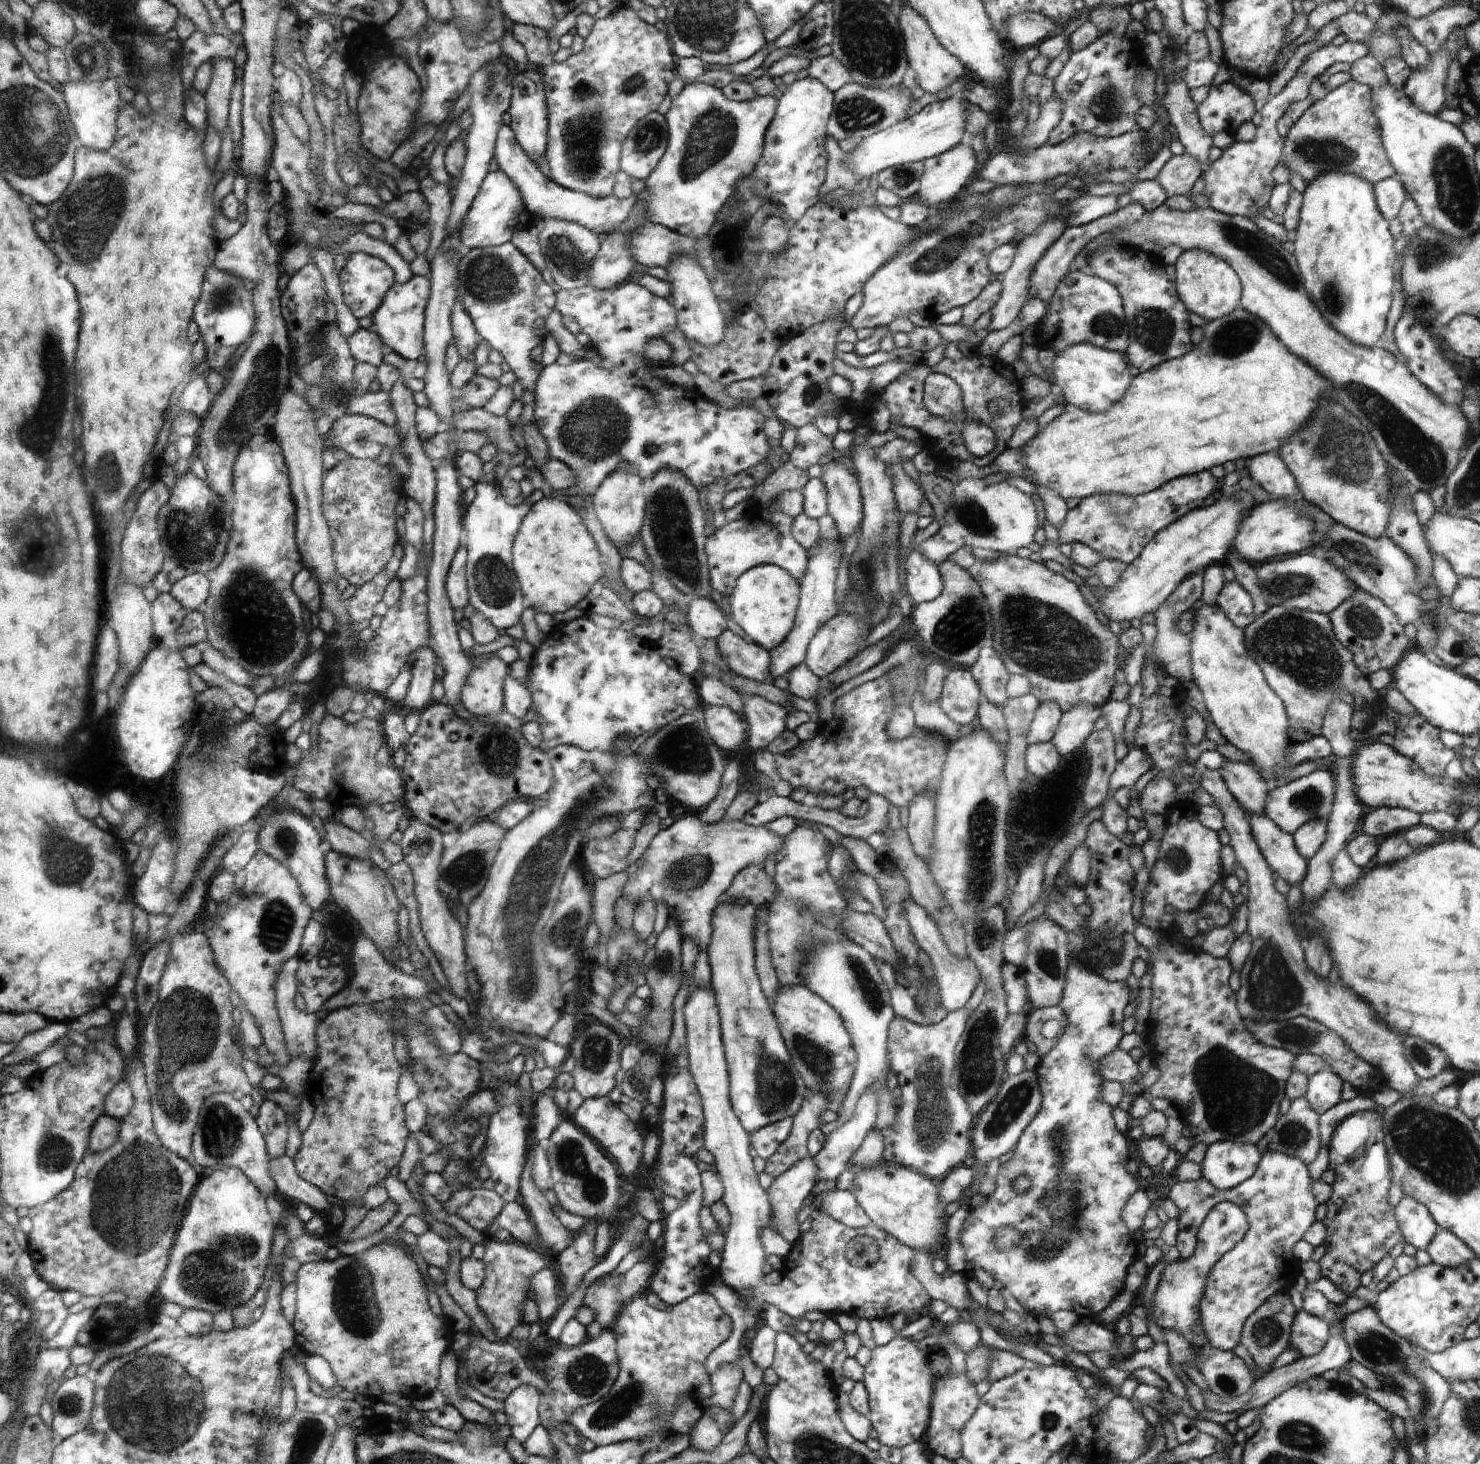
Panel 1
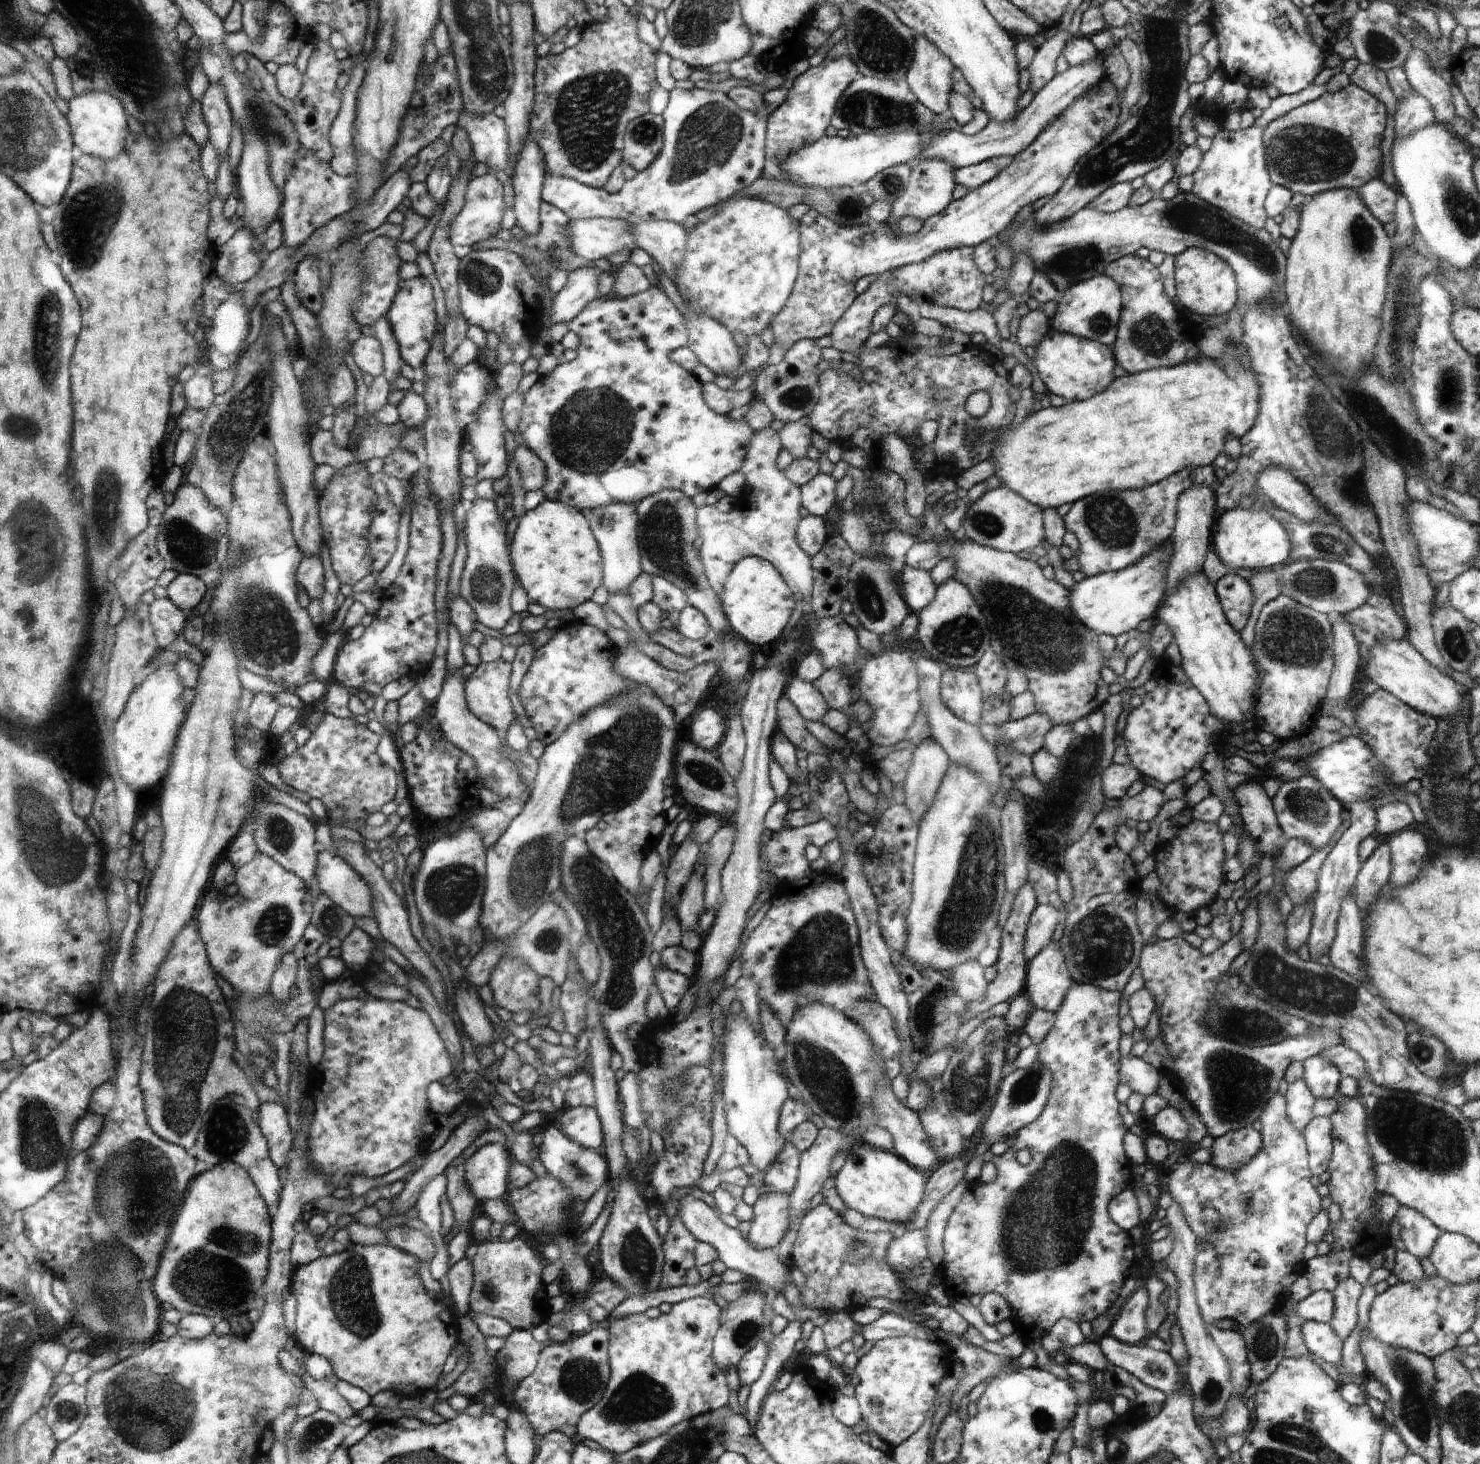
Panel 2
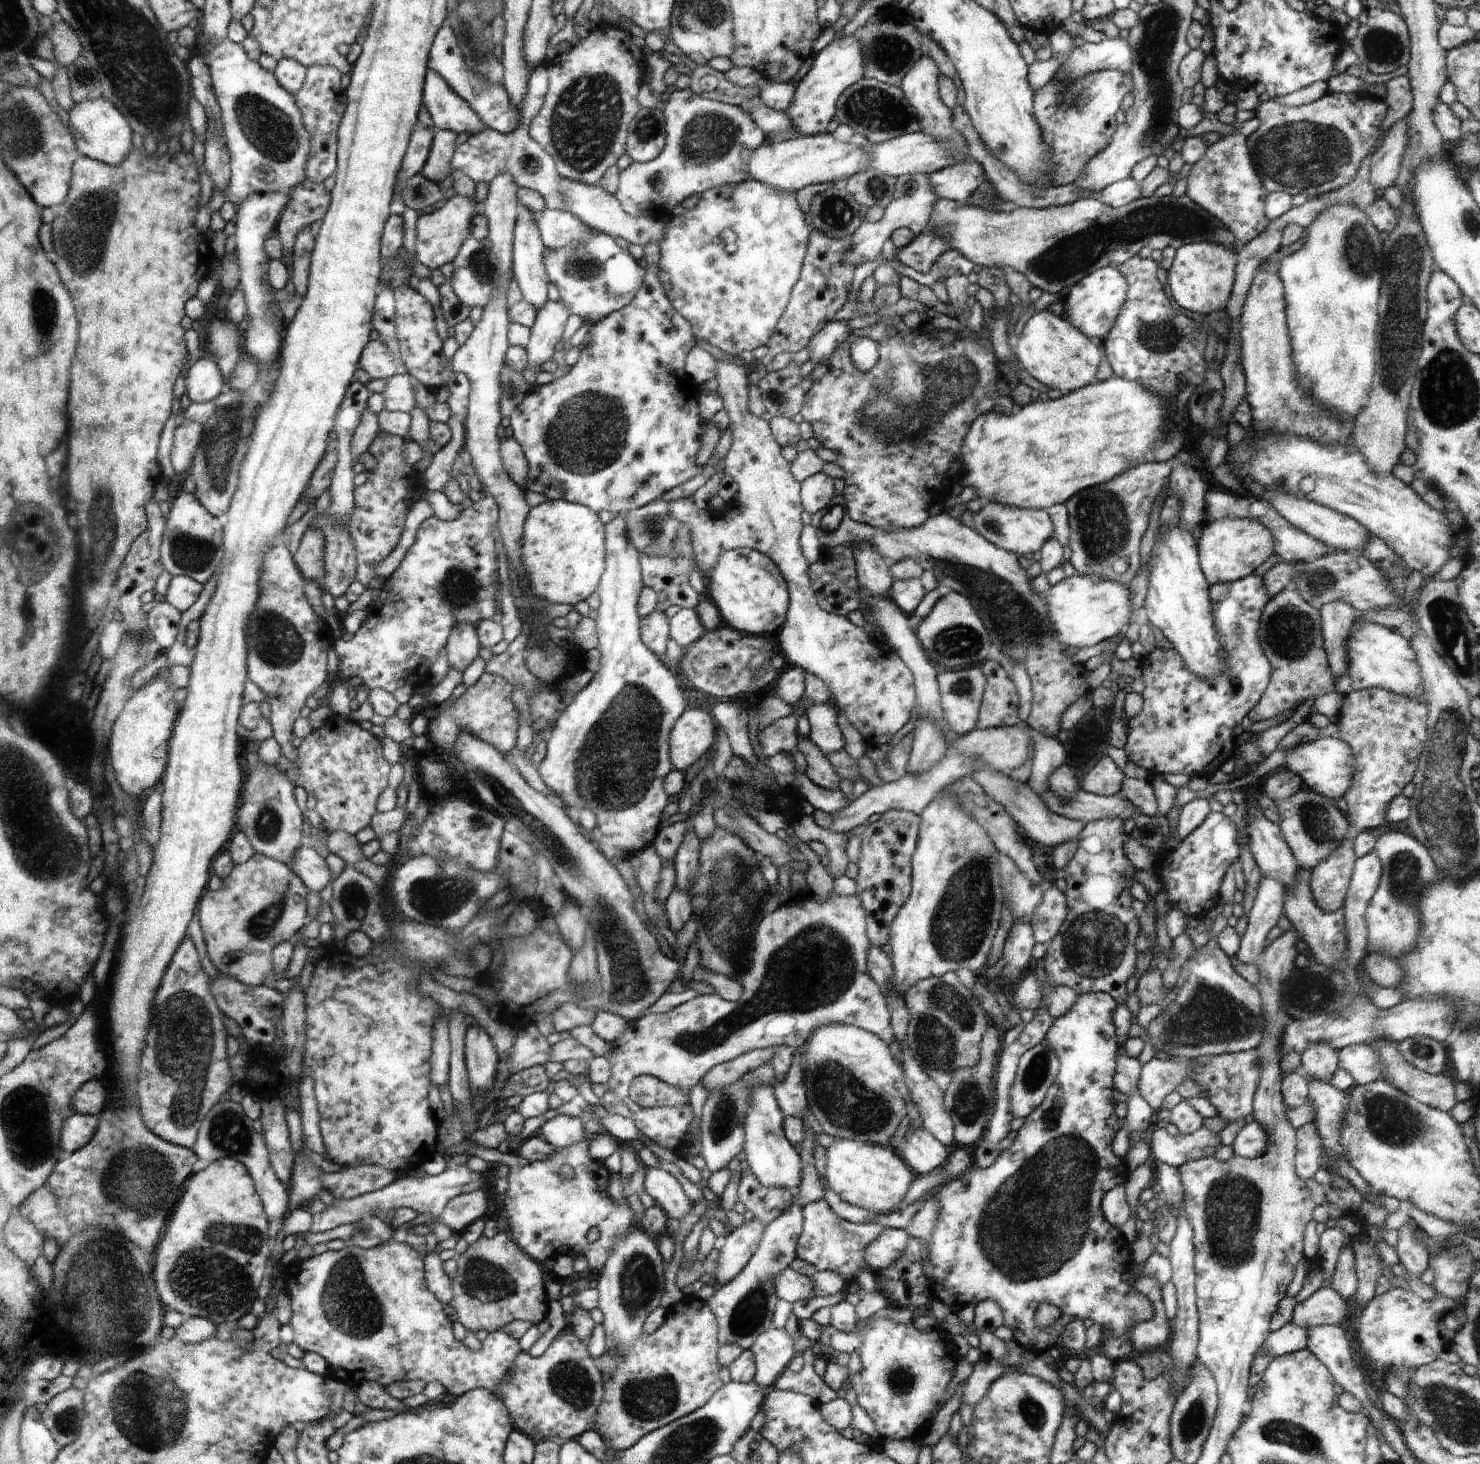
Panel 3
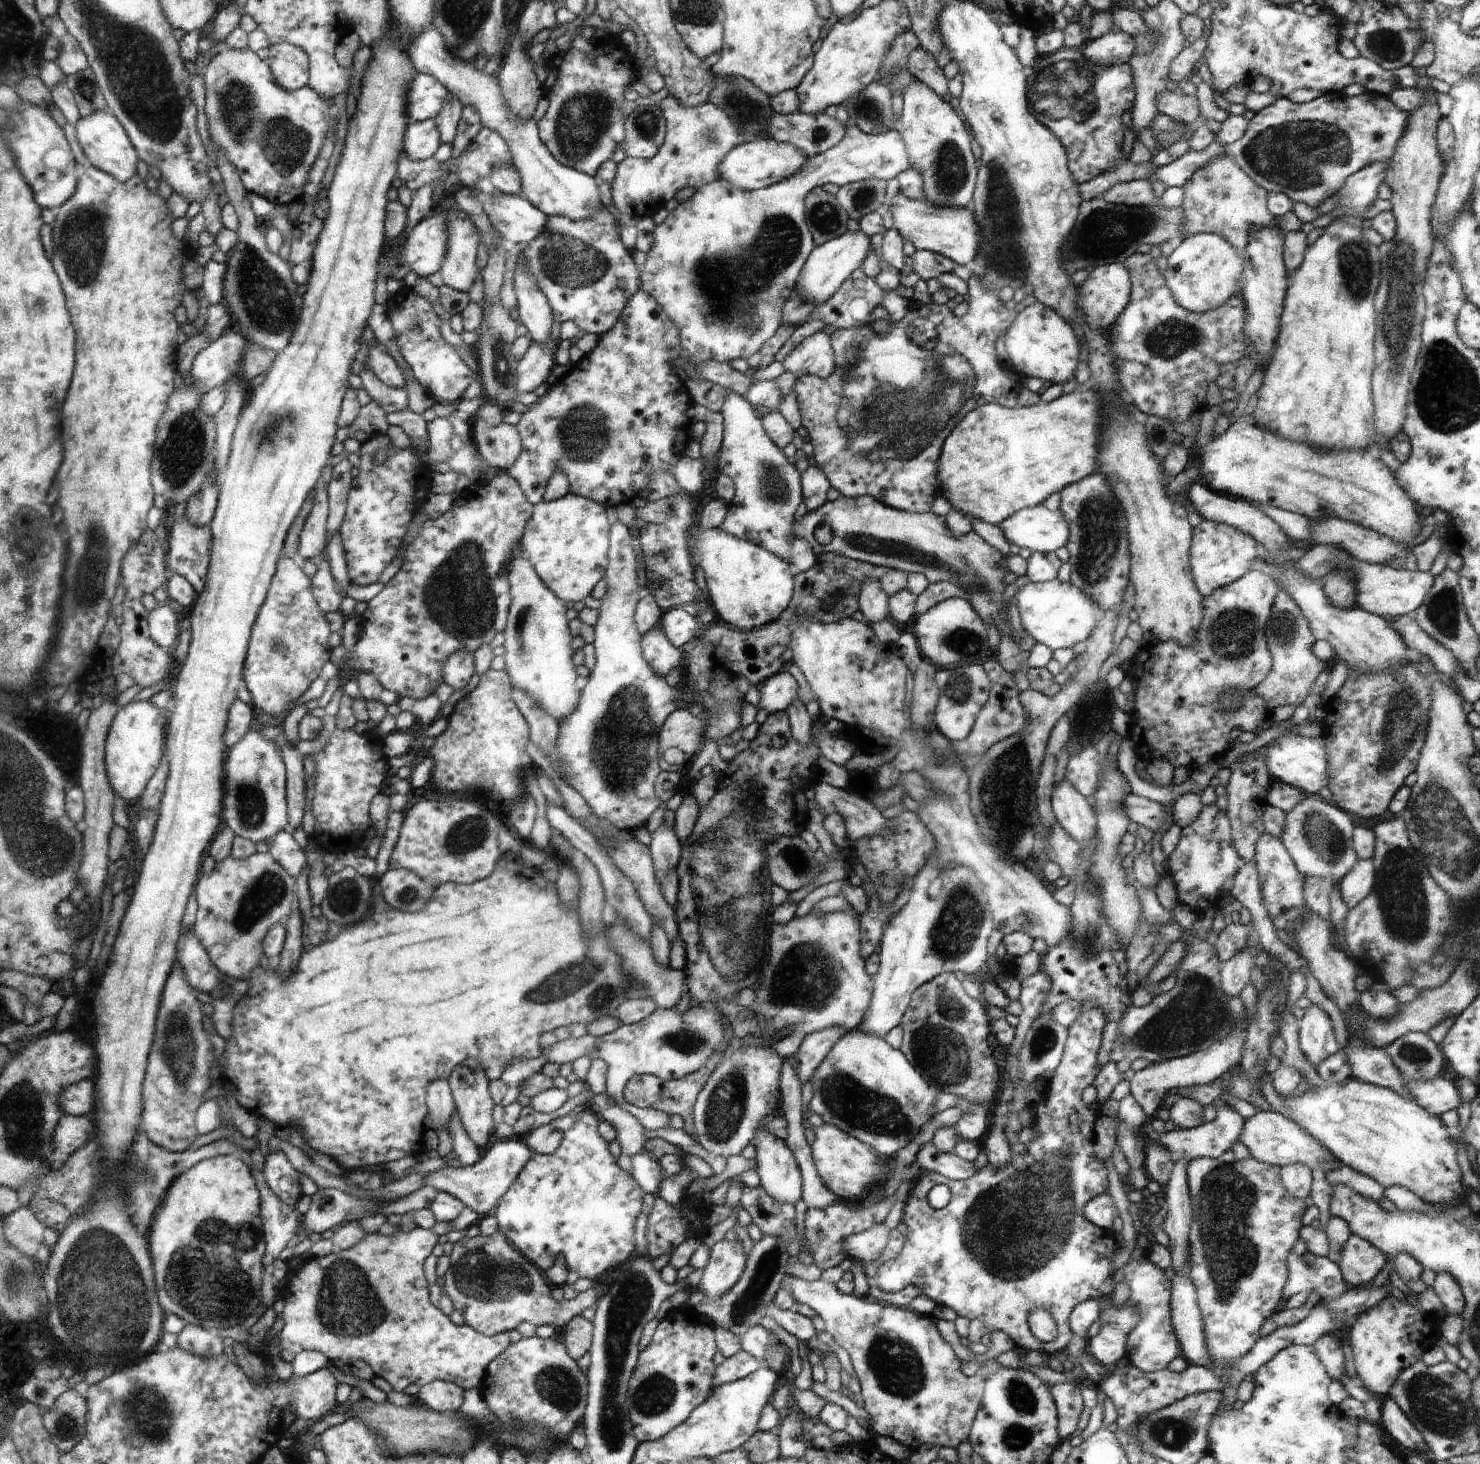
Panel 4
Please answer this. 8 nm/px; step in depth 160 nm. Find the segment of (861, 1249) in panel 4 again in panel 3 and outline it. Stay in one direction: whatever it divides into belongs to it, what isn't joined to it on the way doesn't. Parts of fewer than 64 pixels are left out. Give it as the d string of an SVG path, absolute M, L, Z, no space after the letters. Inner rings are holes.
M883 1227L883 1232L867 1246L867 1264L874 1273L891 1267L907 1247L909 1234L904 1229Z

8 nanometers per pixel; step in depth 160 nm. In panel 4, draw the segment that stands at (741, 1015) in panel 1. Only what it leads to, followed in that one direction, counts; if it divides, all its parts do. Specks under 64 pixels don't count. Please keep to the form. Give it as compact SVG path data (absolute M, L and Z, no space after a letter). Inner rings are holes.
M766 1127L758 1128L752 1144L756 1149L756 1156L753 1159L756 1161L755 1169L759 1174L761 1187L778 1202L795 1206L796 1202L800 1200L803 1177L794 1152L783 1139L772 1134Z

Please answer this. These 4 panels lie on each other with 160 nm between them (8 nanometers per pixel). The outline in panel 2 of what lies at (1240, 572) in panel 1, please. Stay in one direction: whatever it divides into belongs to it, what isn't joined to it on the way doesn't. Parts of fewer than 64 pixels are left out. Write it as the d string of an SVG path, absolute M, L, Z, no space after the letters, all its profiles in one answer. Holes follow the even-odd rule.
M1278 569L1258 570L1258 572L1256 572L1248 581L1251 584L1255 601L1252 605L1247 624L1240 633L1244 644L1249 648L1249 651L1254 654L1254 651L1251 648L1259 612L1265 607L1266 603L1269 603L1281 594L1279 589Z

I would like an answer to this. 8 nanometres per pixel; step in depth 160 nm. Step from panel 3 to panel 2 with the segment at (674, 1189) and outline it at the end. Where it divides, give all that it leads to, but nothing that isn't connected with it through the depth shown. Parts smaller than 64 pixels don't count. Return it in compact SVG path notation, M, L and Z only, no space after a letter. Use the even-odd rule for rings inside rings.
M690 1193L682 1198L680 1204L680 1212L683 1225L697 1238L698 1241L710 1244L716 1249L718 1253L718 1260L724 1262L730 1270L740 1270L745 1272L750 1279L756 1279L761 1285L768 1285L772 1287L777 1294L786 1291L784 1285L786 1280L790 1280L791 1268L780 1261L776 1255L773 1254L772 1249L755 1250L752 1248L744 1236L744 1229L733 1228L726 1225L709 1205L704 1201L696 1199Z

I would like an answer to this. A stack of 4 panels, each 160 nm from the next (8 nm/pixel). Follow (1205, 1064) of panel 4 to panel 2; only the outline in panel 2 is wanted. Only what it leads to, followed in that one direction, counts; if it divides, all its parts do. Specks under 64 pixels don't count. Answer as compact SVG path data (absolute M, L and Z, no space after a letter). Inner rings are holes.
M1126 1055L1120 1059L1118 1076L1118 1083L1127 1083L1133 1092L1146 1097L1156 1092L1160 1072L1140 1057Z

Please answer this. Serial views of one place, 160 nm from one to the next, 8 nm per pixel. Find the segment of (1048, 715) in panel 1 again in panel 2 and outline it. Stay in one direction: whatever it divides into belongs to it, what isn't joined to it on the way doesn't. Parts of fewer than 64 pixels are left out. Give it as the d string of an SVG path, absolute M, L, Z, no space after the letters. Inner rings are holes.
M1036 711L1017 721L1008 720L1000 726L986 725L984 730L994 748L996 743L1004 743L1031 757L1043 748L1045 734L1052 727L1051 718Z

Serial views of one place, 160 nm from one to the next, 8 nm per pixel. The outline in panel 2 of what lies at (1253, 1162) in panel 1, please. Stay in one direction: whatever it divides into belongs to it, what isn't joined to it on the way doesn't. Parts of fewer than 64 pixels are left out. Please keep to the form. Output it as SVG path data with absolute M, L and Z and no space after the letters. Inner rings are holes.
M1251 1126L1230 1131L1213 1142L1209 1163L1225 1171L1234 1171L1239 1165L1249 1163L1262 1143L1261 1133Z

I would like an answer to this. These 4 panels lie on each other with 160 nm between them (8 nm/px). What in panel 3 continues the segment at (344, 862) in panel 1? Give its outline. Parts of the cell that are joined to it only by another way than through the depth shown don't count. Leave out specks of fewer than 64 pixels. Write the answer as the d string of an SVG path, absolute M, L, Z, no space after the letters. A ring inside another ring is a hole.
M306 845L299 848L299 853L295 854L295 861L290 868L303 879L310 892L321 893L328 884L335 880L325 857Z

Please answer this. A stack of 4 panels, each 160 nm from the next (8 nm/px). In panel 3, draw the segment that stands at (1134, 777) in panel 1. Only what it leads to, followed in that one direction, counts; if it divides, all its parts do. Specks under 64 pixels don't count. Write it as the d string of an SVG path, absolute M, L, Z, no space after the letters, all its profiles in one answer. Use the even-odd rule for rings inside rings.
M1107 755L1084 776L1080 788L1103 797L1118 795L1125 774Z

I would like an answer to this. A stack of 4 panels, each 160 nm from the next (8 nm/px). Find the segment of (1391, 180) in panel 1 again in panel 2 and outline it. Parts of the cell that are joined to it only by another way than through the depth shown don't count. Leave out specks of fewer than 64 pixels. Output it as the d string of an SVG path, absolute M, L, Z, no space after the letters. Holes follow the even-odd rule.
M1382 178L1368 181L1356 192L1368 210L1382 224L1385 225L1395 220L1395 206L1399 191L1388 187Z

